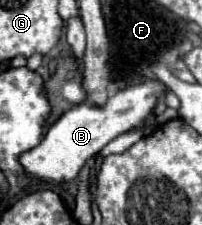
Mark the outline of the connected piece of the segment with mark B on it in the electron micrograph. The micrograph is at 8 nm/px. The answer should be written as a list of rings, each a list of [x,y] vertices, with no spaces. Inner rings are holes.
[[[145,78],[139,84],[131,84],[123,90],[117,90],[111,94],[105,102],[105,106],[93,106],[93,104],[77,104],[69,108],[45,134],[43,142],[35,146],[33,150],[21,154],[21,164],[27,170],[27,174],[33,174],[35,178],[55,180],[55,182],[69,182],[79,176],[81,168],[89,158],[99,154],[103,146],[107,146],[113,138],[141,126],[149,114],[153,114],[159,100],[165,98],[167,86],[159,82],[157,78]]]

